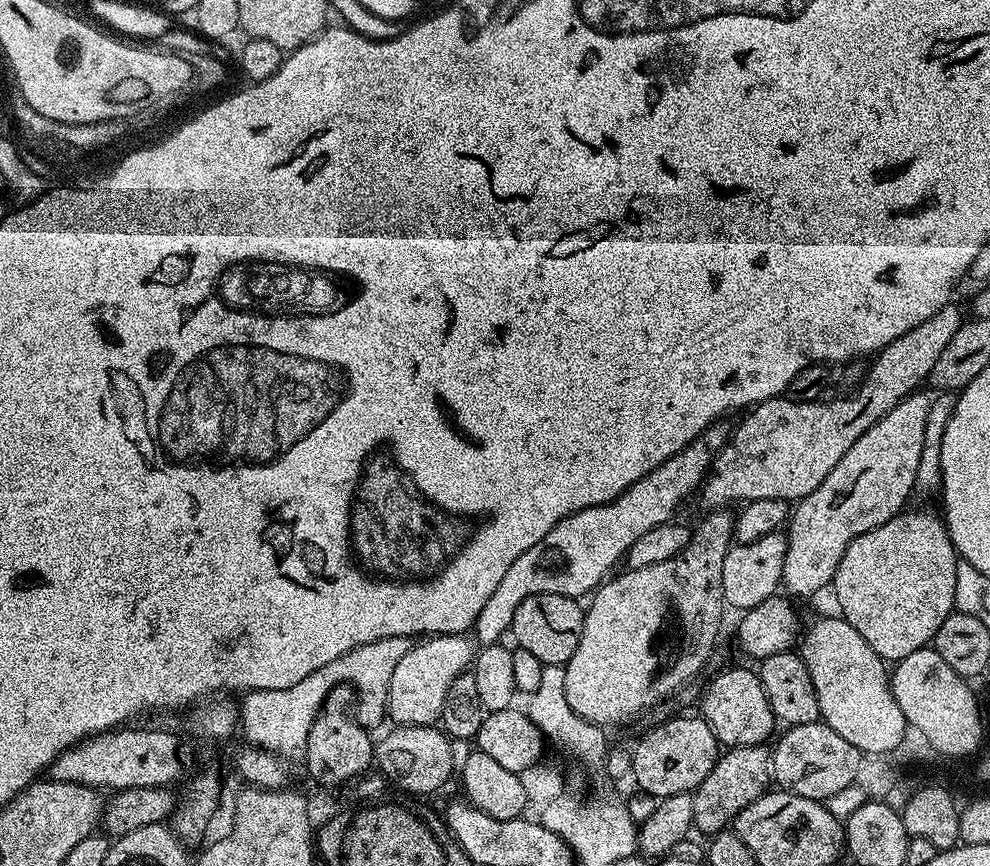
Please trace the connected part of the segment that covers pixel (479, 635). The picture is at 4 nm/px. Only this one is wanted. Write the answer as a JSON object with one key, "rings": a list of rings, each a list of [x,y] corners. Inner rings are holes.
{"rings":[[[717,422],[707,428],[701,439],[687,444],[681,452],[662,462],[662,466],[631,484],[617,500],[562,518],[562,522],[558,522],[554,530],[550,530],[550,534],[542,538],[542,542],[519,556],[514,566],[506,570],[506,578],[498,582],[498,590],[490,594],[486,606],[482,606],[478,614],[474,625],[477,645],[497,643],[503,637],[500,635],[503,632],[505,635],[511,629],[514,610],[518,610],[522,601],[534,594],[549,592],[584,598],[584,595],[587,597],[595,593],[613,571],[611,568],[627,557],[628,548],[634,546],[634,542],[638,542],[642,534],[654,530],[654,526],[669,523],[673,519],[672,511],[683,500],[688,500],[691,496],[693,499],[694,493],[703,485],[708,469],[712,467],[713,450],[723,448],[730,435],[729,429],[724,429],[724,426]],[[707,443],[712,447],[711,450]]]}

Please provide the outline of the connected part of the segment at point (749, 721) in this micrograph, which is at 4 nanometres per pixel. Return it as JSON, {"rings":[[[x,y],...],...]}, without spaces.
{"rings":[[[728,668],[714,677],[700,700],[698,712],[725,749],[763,745],[764,739],[778,728],[776,715],[766,698],[766,690],[753,669],[751,672],[748,668]]]}

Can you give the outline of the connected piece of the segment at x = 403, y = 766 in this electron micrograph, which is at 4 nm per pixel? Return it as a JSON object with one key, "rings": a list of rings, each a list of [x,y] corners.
{"rings":[[[406,724],[403,726],[393,727],[391,730],[393,732],[390,733],[389,736],[386,737],[385,740],[381,742],[381,744],[379,741],[379,743],[377,743],[375,745],[375,748],[374,748],[374,764],[375,764],[375,767],[377,769],[379,769],[379,771],[381,773],[383,773],[383,775],[385,777],[387,777],[387,779],[389,781],[391,781],[391,783],[393,780],[394,783],[401,784],[401,786],[404,787],[405,790],[408,792],[436,792],[439,790],[440,787],[443,786],[444,783],[447,782],[448,779],[451,778],[451,776],[453,779],[454,764],[453,764],[453,768],[452,768],[452,747],[454,747],[454,744],[453,744],[453,741],[451,739],[449,739],[449,737],[447,735],[445,735],[445,733],[443,731],[441,731],[441,729],[439,727],[429,726],[427,724]]]}

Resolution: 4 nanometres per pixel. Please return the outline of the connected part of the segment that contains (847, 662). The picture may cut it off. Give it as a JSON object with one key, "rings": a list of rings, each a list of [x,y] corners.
{"rings":[[[833,614],[816,623],[810,635],[807,633],[799,645],[798,654],[804,660],[806,670],[810,670],[810,678],[818,694],[820,720],[828,724],[834,734],[842,734],[842,738],[846,738],[846,742],[850,742],[860,753],[897,751],[906,735],[906,721],[892,693],[889,669],[870,642],[866,642],[866,638],[862,638],[862,634],[858,634],[848,620]]]}

